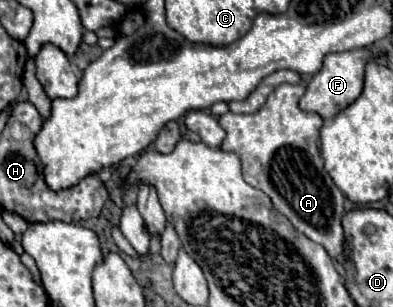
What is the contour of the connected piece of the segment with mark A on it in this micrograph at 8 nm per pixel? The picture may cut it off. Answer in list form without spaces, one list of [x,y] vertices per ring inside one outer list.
[[[280,84],[258,112],[226,112],[220,116],[218,122],[226,130],[222,150],[236,152],[240,156],[244,180],[266,192],[272,204],[276,204],[276,208],[292,222],[296,230],[304,232],[310,240],[324,244],[332,258],[344,262],[344,234],[340,224],[344,216],[344,194],[324,172],[324,160],[318,148],[322,118],[316,112],[304,112],[298,106],[304,92],[306,84]]]

